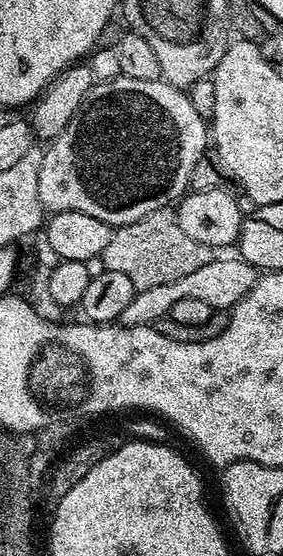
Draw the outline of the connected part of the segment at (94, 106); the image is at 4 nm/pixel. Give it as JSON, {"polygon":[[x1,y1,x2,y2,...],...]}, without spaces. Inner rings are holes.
{"polygon":[[120,75,115,80,104,80,95,83,90,89,86,103,78,111,78,115,64,129,58,137,49,141,43,154,43,165,40,166,39,202,47,213,55,212,83,212,92,214,92,218,100,218,100,222,110,225,111,229,123,228,126,224,136,222,148,214,161,208,170,208,175,202,182,199,190,188,192,170,196,170,196,158,208,148,208,120,207,117,196,114,196,106,192,106,189,95,181,88,174,88,165,80,140,82,140,78,128,78]]}

